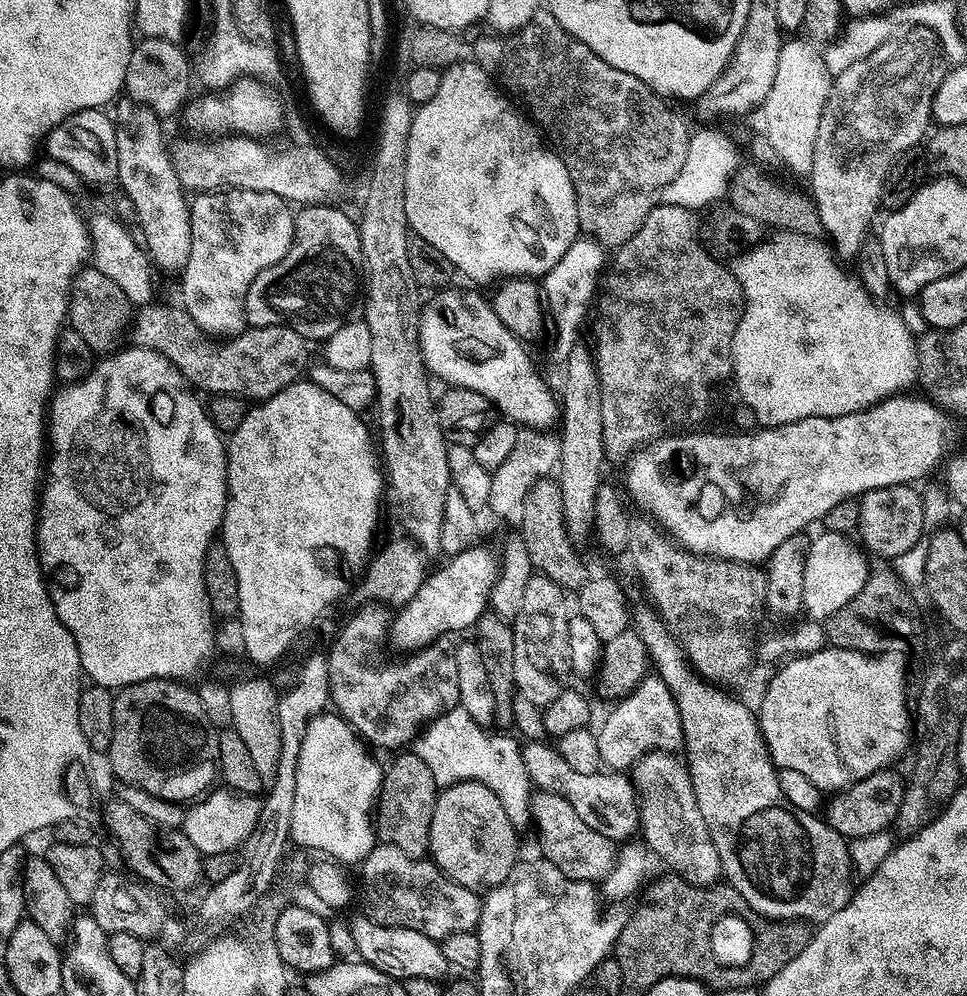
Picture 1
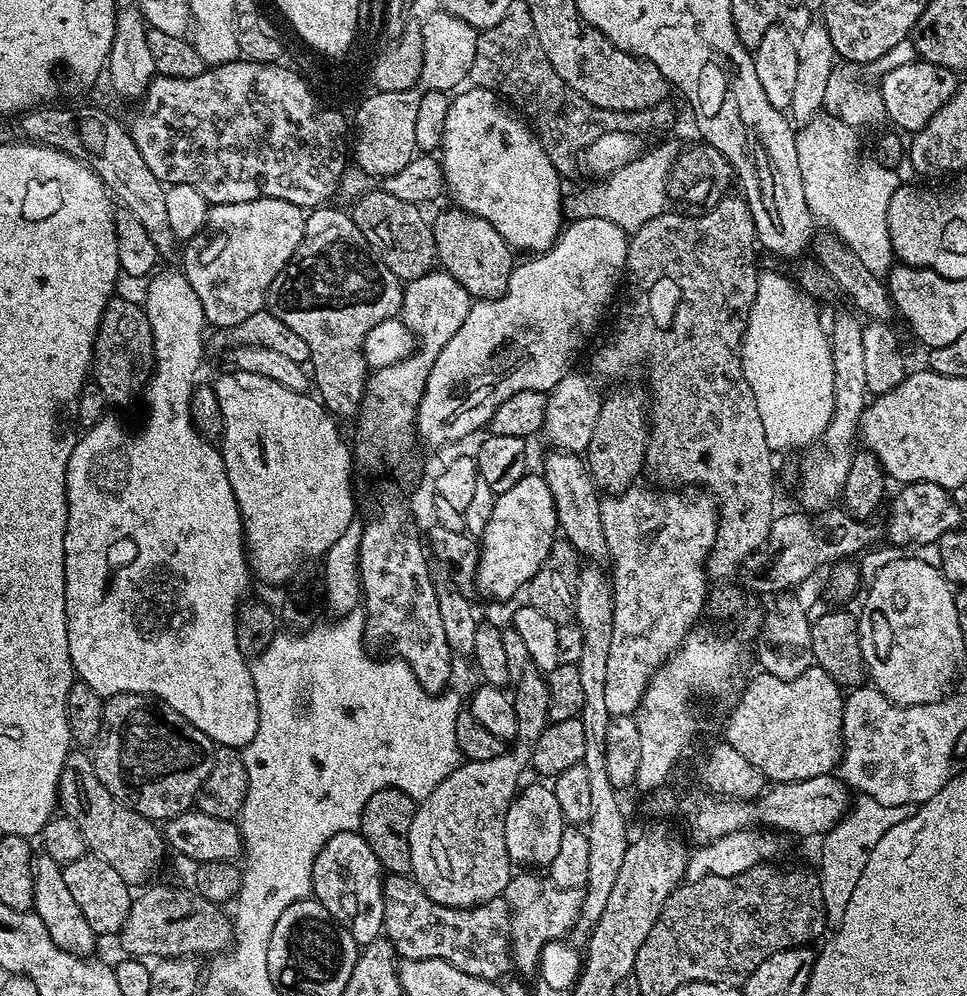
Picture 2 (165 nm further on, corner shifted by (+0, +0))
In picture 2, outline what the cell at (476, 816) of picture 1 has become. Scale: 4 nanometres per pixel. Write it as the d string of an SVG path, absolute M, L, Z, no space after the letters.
M525 670L519 679L515 681L516 694L511 697L514 708L514 715L518 719L517 734L514 740L511 741L510 747L504 751L500 757L490 758L482 766L465 766L456 767L453 772L443 782L433 790L425 800L419 801L416 805L416 813L414 814L414 822L410 822L410 862L412 863L411 877L418 882L418 886L436 903L441 903L442 906L468 908L477 907L479 904L490 902L496 897L503 897L505 890L508 889L508 882L514 875L514 863L510 859L506 850L506 814L507 808L515 799L518 789L521 787L520 775L524 772L524 767L527 769L532 763L532 751L538 742L538 738L542 738L542 730L548 727L550 721L548 719L548 707L550 706L550 694L548 693L548 681L539 671Z

